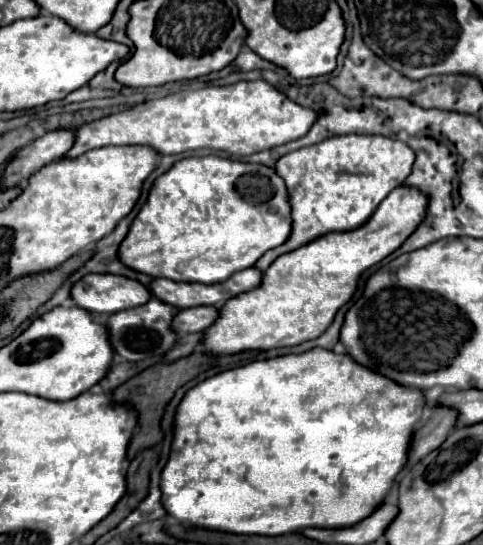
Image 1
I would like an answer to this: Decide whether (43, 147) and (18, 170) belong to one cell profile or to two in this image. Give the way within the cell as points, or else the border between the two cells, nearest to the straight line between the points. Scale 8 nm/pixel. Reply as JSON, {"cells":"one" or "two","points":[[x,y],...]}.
{"cells":"one","points":[[28,160]]}

